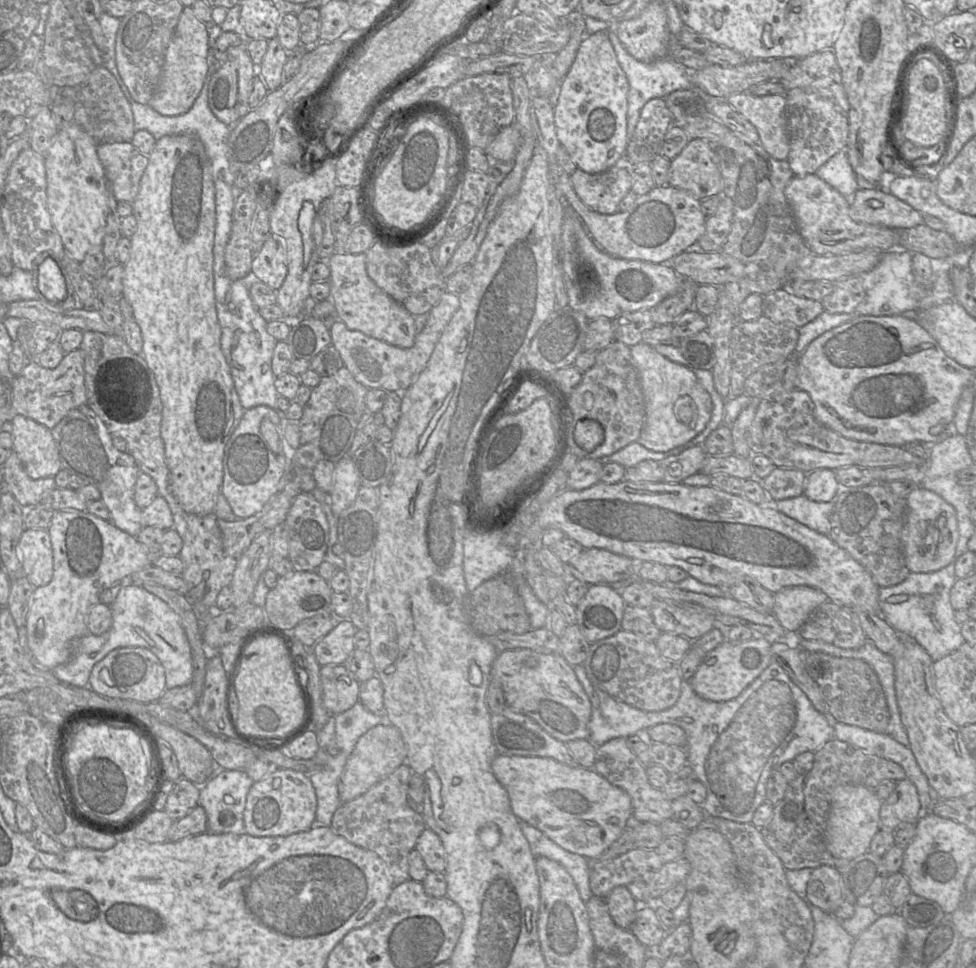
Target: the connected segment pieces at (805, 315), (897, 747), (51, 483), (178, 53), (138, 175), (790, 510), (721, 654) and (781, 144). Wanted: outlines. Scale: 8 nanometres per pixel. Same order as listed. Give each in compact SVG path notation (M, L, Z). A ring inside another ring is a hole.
M788 286L780 288L764 296L763 315L777 323L790 324L800 328L825 311L820 301L798 297L789 291Z
M833 722L835 739L847 742L864 752L899 764L908 779L915 785L923 811L931 811L936 797L909 747L890 735L867 730L841 722Z
M15 452L9 455L1 469L5 489L25 509L37 505L44 494L56 488L54 477L31 479Z
M184 7L165 54L159 85L148 105L163 116L188 112L203 88L209 64L208 24L194 15L192 7Z
M100 142L97 144L97 155L113 196L117 202L132 203L139 192L148 156L140 153L131 142Z
M801 495L794 498L778 500L774 503L774 506L786 516L812 530L829 536L834 504L835 499L830 502L817 502L805 495Z
M759 635L741 643L725 640L704 656L697 671L690 678L693 690L700 697L715 702L736 698L772 662L771 644L772 639Z
M750 92L733 94L727 103L756 128L760 144L777 160L787 160L786 98L782 95L754 96Z

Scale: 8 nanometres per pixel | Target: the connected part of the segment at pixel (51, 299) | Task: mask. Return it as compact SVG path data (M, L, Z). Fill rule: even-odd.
M49 256L38 266L38 290L50 305L61 302L67 295L61 270L57 262Z

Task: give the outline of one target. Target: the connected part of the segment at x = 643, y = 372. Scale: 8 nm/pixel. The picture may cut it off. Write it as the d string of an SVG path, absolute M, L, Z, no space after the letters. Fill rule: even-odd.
M640 342L630 350L645 404L645 422L637 441L655 452L686 444L705 429L711 418L713 404L709 393L689 368L671 361L654 347Z

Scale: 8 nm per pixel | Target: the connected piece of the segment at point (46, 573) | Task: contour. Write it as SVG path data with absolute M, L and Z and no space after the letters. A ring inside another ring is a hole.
M25 529L18 542L22 571L34 588L45 586L53 577L53 551L48 530Z

